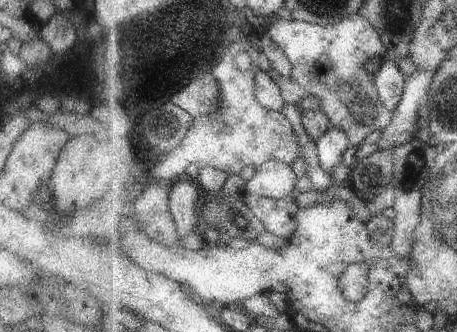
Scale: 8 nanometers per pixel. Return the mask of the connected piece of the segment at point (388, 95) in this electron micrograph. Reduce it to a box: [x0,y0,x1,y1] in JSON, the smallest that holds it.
[374,55,407,110]

